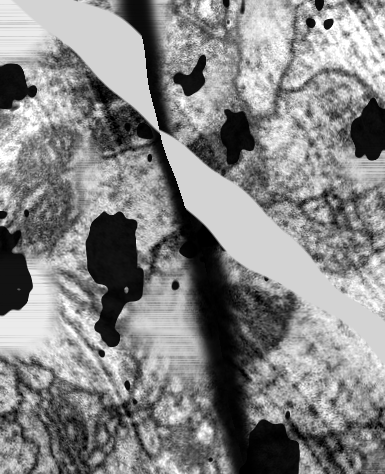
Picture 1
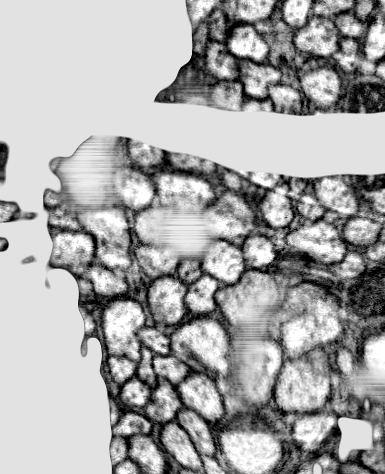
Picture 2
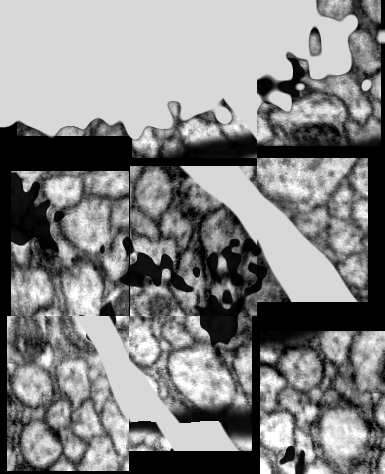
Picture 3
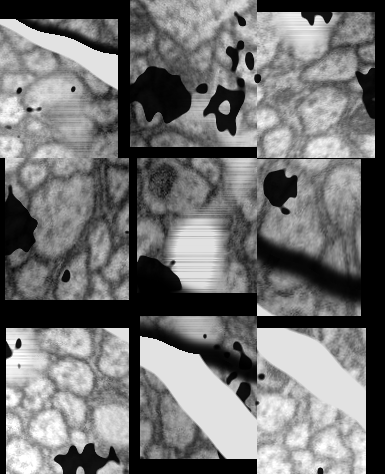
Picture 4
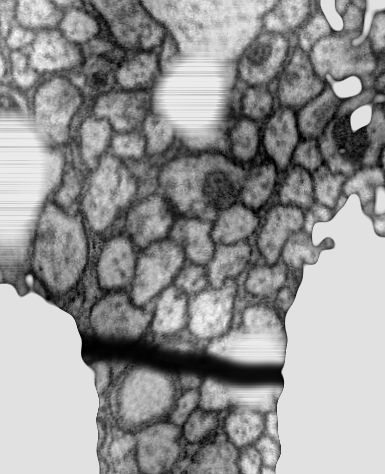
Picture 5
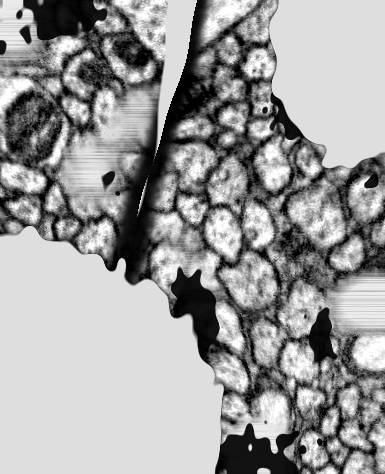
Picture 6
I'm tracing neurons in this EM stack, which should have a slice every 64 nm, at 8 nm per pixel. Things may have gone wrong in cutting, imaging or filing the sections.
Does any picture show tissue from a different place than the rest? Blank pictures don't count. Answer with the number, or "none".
1

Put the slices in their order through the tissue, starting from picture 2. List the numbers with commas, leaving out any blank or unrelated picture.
2, 6, 4, 5, 3

